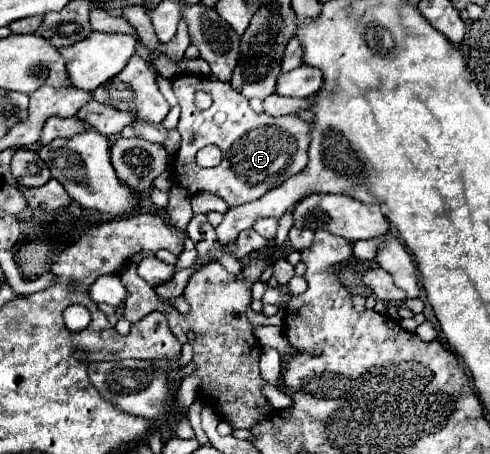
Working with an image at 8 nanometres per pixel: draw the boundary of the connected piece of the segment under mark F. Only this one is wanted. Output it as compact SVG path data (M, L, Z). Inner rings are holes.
M188 74L173 79L171 83L181 105L181 119L177 125L181 133L181 147L171 167L177 173L177 177L171 177L175 185L181 185L191 195L203 191L215 193L225 199L229 207L237 207L263 197L269 189L283 185L289 177L305 169L309 161L307 149L311 141L309 133L313 129L311 123L297 115L271 117L267 113L255 113L247 99L241 97L241 93L231 87L231 83ZM195 91L207 91L213 97L213 105L207 111L199 111L195 107ZM209 143L221 147L223 161L217 167L203 169L195 163L195 153Z

